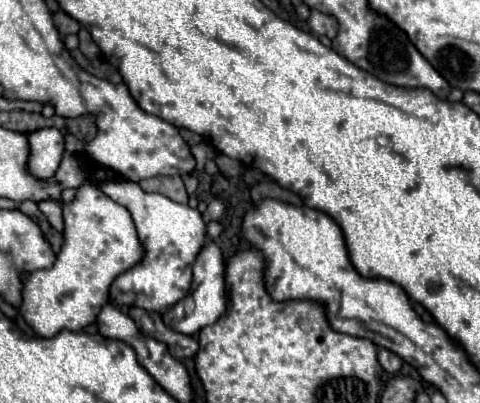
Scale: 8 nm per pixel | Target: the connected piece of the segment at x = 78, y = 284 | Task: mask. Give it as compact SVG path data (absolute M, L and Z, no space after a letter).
M82 184L76 190L76 198L70 204L62 204L62 212L64 212L64 232L62 232L64 242L62 242L62 250L56 256L54 266L50 270L22 274L20 314L24 316L26 324L30 324L32 330L38 330L38 334L58 334L64 328L72 332L80 332L84 326L92 324L100 308L108 302L108 288L112 280L120 272L134 268L144 258L144 248L138 240L130 212L118 202L114 202L112 198L108 198L98 186Z

